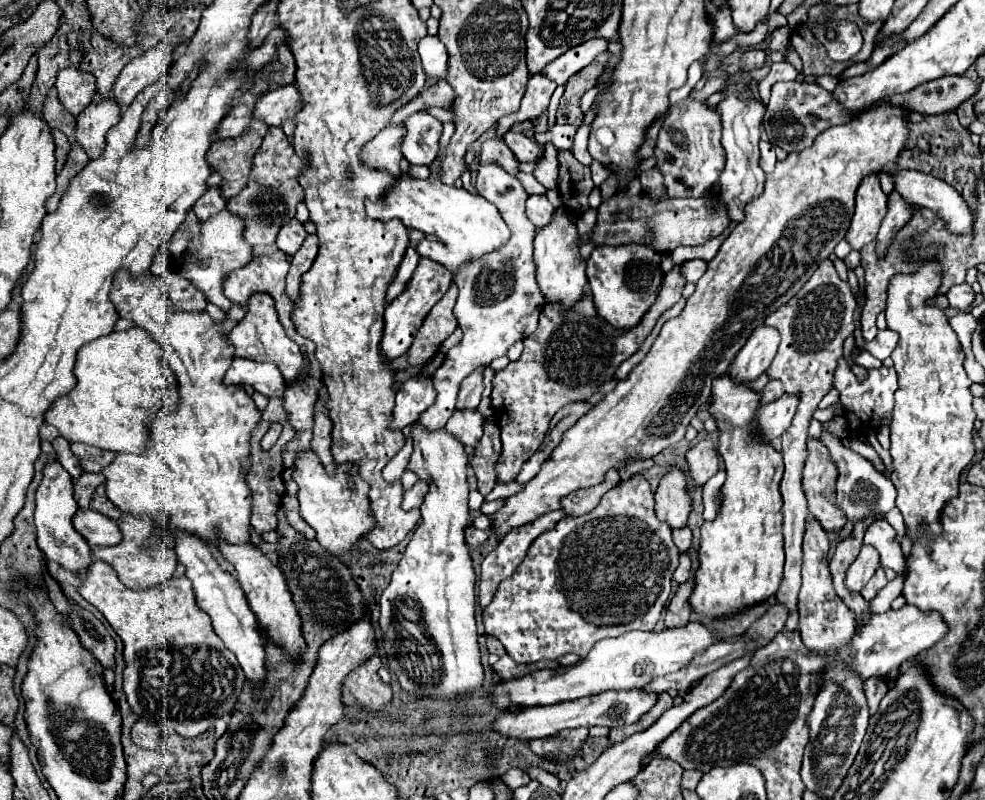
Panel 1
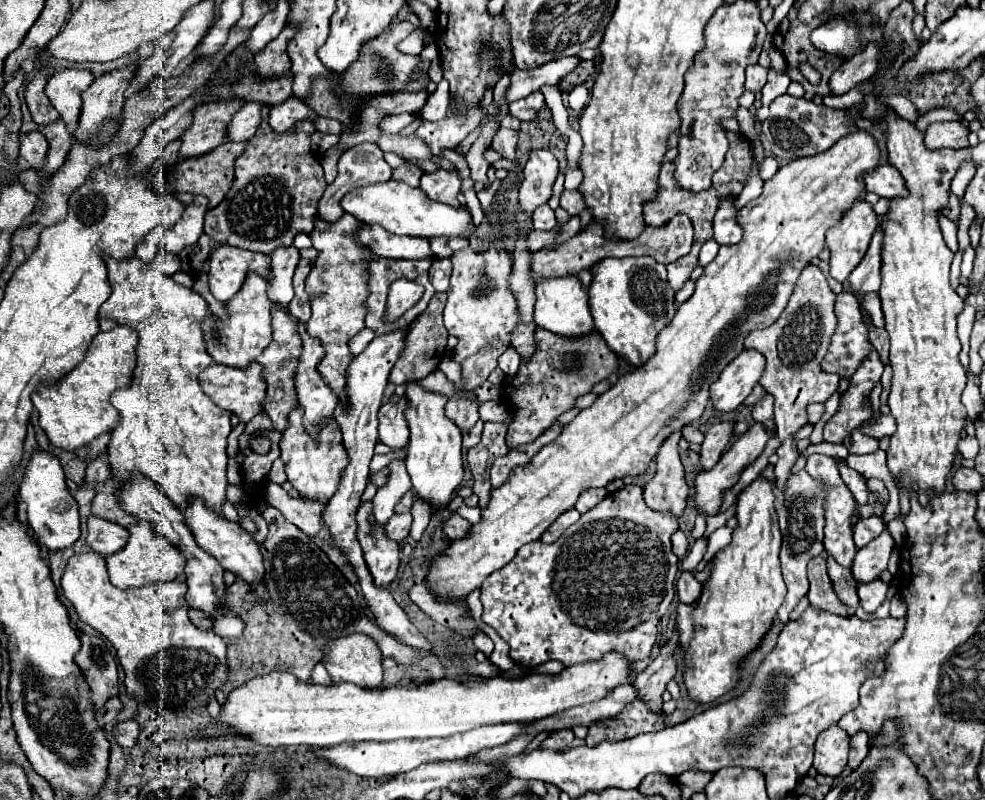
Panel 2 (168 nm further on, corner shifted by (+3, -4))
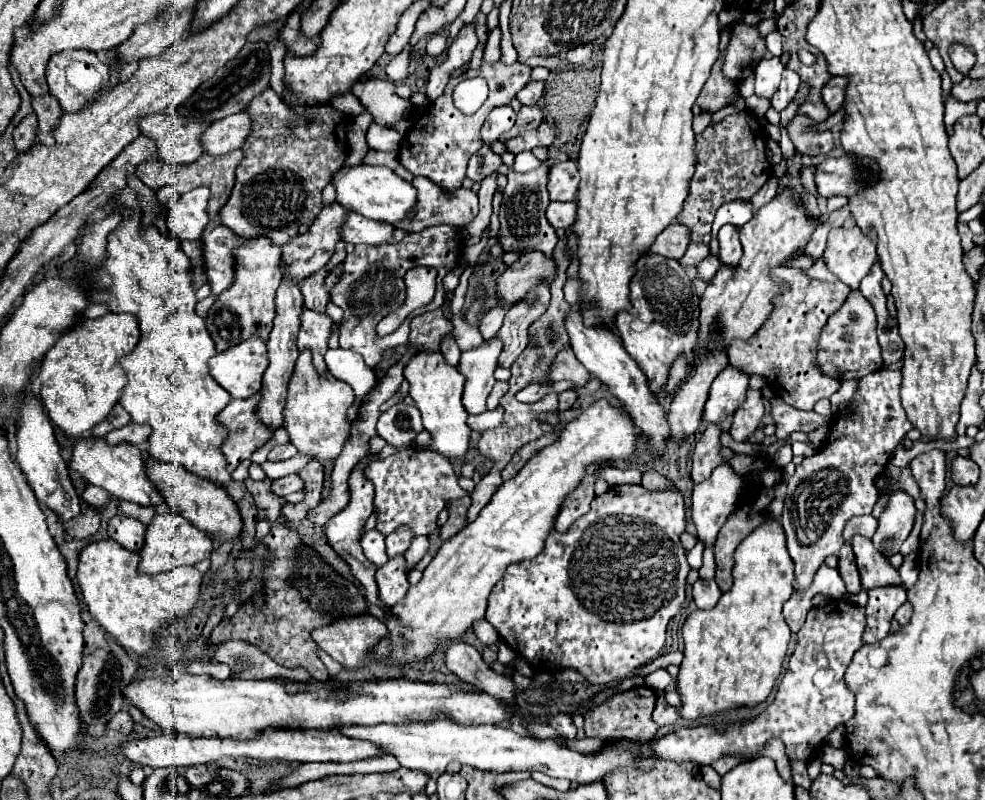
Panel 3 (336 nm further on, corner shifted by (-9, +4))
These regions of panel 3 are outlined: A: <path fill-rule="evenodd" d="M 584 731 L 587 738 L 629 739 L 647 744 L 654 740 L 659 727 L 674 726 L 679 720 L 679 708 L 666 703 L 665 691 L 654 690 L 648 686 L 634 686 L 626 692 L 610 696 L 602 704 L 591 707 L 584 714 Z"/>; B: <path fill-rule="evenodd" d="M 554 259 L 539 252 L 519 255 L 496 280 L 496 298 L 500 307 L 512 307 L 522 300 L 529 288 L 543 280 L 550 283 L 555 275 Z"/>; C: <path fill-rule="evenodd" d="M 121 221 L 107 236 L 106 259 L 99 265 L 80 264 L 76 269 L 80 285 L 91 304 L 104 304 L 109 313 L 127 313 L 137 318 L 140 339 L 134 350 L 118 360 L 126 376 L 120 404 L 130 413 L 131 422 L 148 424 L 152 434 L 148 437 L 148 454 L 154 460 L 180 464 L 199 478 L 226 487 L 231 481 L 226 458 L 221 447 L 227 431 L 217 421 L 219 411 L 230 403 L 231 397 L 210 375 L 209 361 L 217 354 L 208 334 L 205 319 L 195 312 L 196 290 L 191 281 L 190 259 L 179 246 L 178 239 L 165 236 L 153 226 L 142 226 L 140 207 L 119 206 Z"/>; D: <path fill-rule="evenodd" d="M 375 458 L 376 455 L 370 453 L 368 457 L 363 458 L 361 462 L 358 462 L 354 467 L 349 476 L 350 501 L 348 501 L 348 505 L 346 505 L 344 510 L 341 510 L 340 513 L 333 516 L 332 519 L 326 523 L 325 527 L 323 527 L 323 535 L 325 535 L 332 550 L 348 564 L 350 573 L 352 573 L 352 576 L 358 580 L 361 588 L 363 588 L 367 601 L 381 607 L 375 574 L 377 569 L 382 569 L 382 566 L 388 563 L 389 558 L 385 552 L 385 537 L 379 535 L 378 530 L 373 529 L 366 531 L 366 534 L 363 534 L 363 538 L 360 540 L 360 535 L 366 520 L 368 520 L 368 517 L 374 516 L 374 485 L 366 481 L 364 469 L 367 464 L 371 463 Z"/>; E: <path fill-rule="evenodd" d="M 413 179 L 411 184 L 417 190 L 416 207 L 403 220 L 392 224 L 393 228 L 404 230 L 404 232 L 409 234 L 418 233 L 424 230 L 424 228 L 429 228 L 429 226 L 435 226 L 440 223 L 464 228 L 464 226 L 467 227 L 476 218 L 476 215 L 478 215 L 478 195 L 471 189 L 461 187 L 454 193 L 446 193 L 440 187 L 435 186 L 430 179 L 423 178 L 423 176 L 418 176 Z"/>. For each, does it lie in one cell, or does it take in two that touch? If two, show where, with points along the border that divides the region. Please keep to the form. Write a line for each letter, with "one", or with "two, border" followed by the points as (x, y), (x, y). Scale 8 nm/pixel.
A: two, border (655, 690), (656, 701), (651, 719), (658, 727)
B: one
C: one
D: two, border (360, 540), (359, 543), (363, 555), (376, 569)
E: one

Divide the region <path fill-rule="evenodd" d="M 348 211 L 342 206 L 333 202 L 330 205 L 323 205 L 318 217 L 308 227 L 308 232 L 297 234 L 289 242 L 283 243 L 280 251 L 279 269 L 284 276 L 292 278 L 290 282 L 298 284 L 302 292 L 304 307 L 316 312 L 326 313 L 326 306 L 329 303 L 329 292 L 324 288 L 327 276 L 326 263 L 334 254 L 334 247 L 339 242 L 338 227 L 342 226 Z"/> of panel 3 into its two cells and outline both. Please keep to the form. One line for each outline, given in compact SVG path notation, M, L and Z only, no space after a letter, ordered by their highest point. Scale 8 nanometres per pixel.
M335 201L330 205L323 205L318 217L308 227L308 232L298 233L289 242L283 243L280 251L279 269L286 278L288 276L292 278L290 282L294 284L302 283L305 278L318 273L318 270L322 270L326 266L326 263L334 254L334 247L340 240L338 227L342 226L343 219L345 219L347 213L348 211Z
M322 268L322 270L318 270L318 273L310 275L305 278L305 281L298 284L305 308L326 313L326 306L329 303L329 292L324 288L326 276L327 270Z

